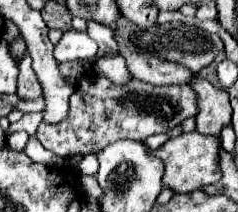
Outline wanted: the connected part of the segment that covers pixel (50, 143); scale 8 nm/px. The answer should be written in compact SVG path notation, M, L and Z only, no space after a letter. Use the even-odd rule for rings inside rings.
M85 73L81 77L75 93L71 95L71 111L69 111L67 119L61 125L39 127L37 137L47 151L51 151L59 157L69 157L77 151L87 155L87 153L97 153L119 139L141 141L153 133L165 133L165 131L173 129L175 125L181 125L185 119L195 117L197 113L199 113L197 111L197 93L191 89L191 85L161 85L161 87L157 87L157 85L147 85L143 81L129 81L127 85L115 85L105 75Z

